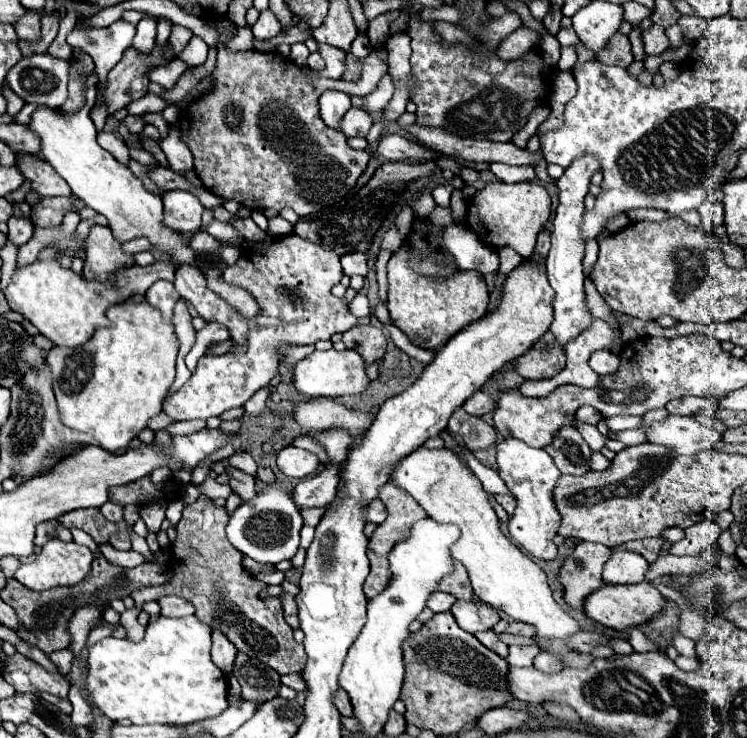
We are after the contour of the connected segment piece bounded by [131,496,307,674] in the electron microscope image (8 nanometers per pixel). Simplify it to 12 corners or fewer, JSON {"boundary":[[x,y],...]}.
{"boundary":[[207,496],[185,506],[169,550],[175,572],[137,606],[183,596],[239,652],[301,672],[277,598],[241,566],[229,516]]}

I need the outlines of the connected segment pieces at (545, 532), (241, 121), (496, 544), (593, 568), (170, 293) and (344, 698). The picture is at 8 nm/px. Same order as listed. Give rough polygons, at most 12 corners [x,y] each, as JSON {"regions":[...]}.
{"regions":[[[497,444],[499,476],[517,496],[509,534],[553,560],[561,476],[545,450]],[[225,48],[179,110],[203,186],[249,210],[309,216],[369,162],[329,128],[325,90],[279,52]],[[419,446],[389,482],[459,526],[451,556],[481,602],[535,626],[547,650],[579,622],[545,572],[501,532],[471,468]],[[581,542],[559,568],[563,600],[583,612],[611,548]],[[157,280],[147,290],[147,300],[157,306],[165,320],[173,318],[179,300],[173,282]],[[337,688],[333,704],[343,716],[353,714],[353,706],[343,688]]]}

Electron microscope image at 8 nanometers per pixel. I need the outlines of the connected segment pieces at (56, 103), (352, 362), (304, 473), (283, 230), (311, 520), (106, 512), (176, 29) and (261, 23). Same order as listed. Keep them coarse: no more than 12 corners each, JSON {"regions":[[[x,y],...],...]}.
{"regions":[[[51,54],[19,60],[9,88],[25,102],[59,108],[69,62]],[[313,352],[295,366],[295,388],[309,396],[367,390],[363,358]],[[285,446],[277,466],[285,476],[307,478],[319,458],[307,450]],[[281,216],[269,218],[269,234],[291,234],[293,224]],[[299,508],[307,526],[317,526],[323,508]],[[105,502],[103,516],[111,522],[123,520],[123,508]],[[173,26],[169,48],[177,56],[191,40],[191,32]],[[271,10],[251,26],[255,38],[273,38],[281,24]]]}

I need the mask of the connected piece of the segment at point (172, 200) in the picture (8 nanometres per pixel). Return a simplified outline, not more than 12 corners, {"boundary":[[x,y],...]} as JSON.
{"boundary":[[185,190],[163,194],[165,226],[183,234],[201,228],[203,206]]}

